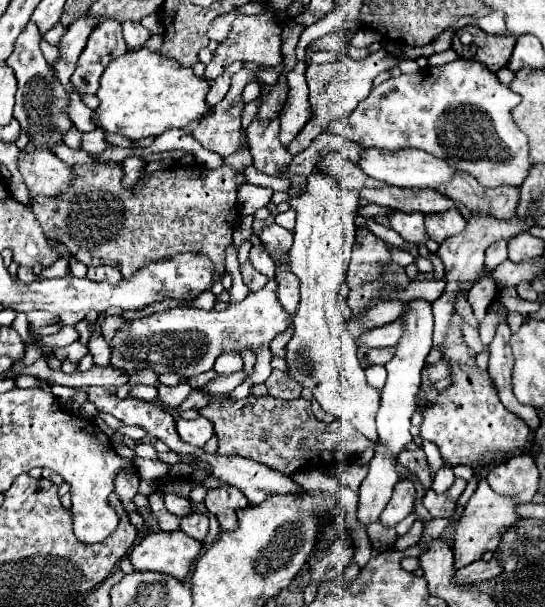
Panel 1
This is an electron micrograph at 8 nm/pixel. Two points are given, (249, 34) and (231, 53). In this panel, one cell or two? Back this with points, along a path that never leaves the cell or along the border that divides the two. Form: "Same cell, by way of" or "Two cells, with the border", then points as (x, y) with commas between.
Same cell, by way of (242, 45)

